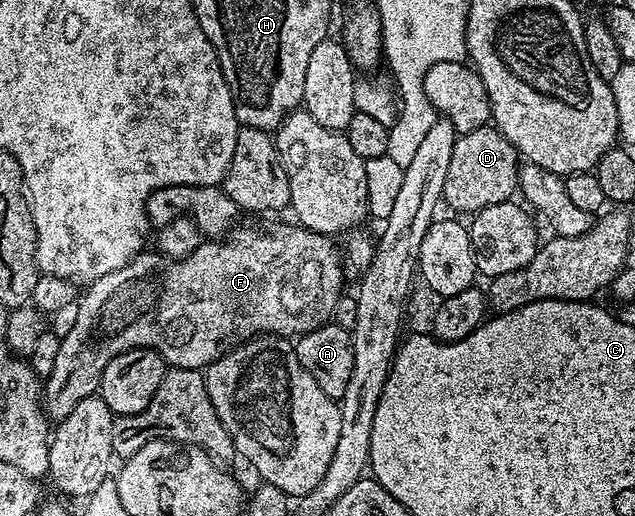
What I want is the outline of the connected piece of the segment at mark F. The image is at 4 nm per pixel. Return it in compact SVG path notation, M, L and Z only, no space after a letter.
M179 216L171 224L160 227L156 231L157 246L169 258L164 258L161 254L149 254L150 252L136 254L123 268L119 268L115 272L107 272L107 276L88 283L86 290L89 291L86 294L84 291L80 295L78 299L77 319L67 336L61 340L55 365L43 384L42 403L46 415L53 420L66 418L79 400L90 397L98 389L101 377L103 376L103 368L107 368L109 361L128 350L134 350L135 348L156 350L170 367L179 370L204 371L206 366L211 365L215 359L221 357L226 348L232 347L242 340L248 340L262 334L275 334L283 338L292 339L294 336L306 334L315 328L326 325L334 317L336 302L343 295L341 281L344 280L346 271L343 269L342 251L339 249L338 243L337 246L333 243L336 241L330 235L311 232L300 224L292 225L273 226L270 230L256 230L253 226L238 225L236 228L229 230L227 236L222 237L220 240L205 241L203 241L201 231L193 223L192 218L188 216Z

